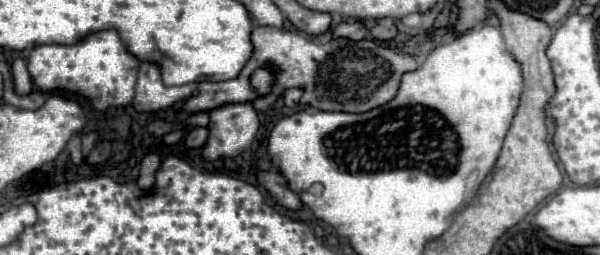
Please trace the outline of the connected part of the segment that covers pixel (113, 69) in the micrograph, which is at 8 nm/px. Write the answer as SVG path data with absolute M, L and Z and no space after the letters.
M115 29L91 33L75 45L39 45L31 51L27 61L35 89L43 93L49 93L53 89L81 93L93 103L93 109L129 105L133 101L139 65L141 61L127 51Z

